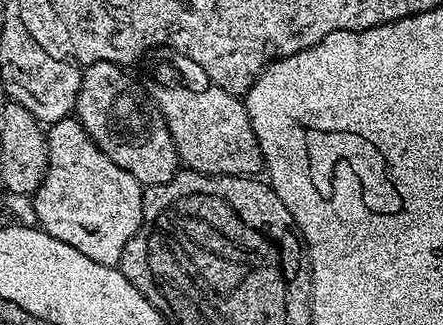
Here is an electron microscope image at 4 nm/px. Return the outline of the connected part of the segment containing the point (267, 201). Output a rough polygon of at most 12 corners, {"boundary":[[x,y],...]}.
{"boundary":[[178,171],[142,207],[192,193],[222,203],[242,227],[288,239],[296,226],[269,184],[253,176]]}

